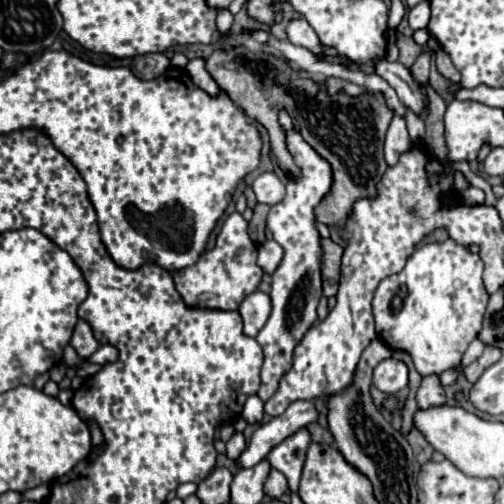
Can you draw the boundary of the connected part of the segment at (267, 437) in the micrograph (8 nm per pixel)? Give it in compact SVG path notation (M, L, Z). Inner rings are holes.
M307 400L293 402L287 408L287 412L283 412L281 416L273 418L267 424L261 424L253 432L249 446L241 452L241 456L235 460L235 464L239 468L253 468L261 460L265 460L267 454L277 444L281 444L287 436L295 434L299 428L305 428L307 424L311 424L315 420L317 420L317 410L311 402L307 402Z

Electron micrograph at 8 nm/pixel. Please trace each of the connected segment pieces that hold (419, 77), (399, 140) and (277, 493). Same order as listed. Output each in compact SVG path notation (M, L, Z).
M429 48L415 60L415 64L411 66L411 76L415 78L415 82L419 86L427 86L429 84Z
M393 116L391 126L387 130L387 138L385 138L385 160L387 164L395 164L399 154L407 152L411 148L411 138L405 126L405 118L403 116Z
M271 468L267 480L265 480L265 494L269 498L281 498L287 492L287 478L283 472Z

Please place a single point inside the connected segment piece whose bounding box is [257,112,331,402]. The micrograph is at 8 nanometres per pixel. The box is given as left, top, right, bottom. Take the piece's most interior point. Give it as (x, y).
(296, 288)

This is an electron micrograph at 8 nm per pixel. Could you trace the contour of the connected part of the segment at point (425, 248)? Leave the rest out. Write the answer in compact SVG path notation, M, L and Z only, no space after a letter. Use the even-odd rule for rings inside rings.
M447 238L441 244L421 244L415 248L405 268L385 278L373 298L373 318L377 326L377 336L393 350L403 350L411 354L415 370L421 376L441 374L453 366L457 366L467 350L467 346L477 338L481 330L481 320L487 308L487 290L483 288L483 262L477 254L467 252L467 248L455 244Z

